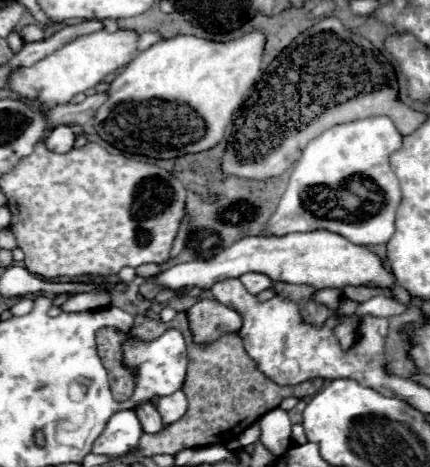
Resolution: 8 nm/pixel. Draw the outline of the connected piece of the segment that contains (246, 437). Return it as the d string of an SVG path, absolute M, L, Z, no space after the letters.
M258 423L253 424L247 428L240 436L238 437L239 442L243 447L246 447L250 444L255 443L260 436L260 427Z

